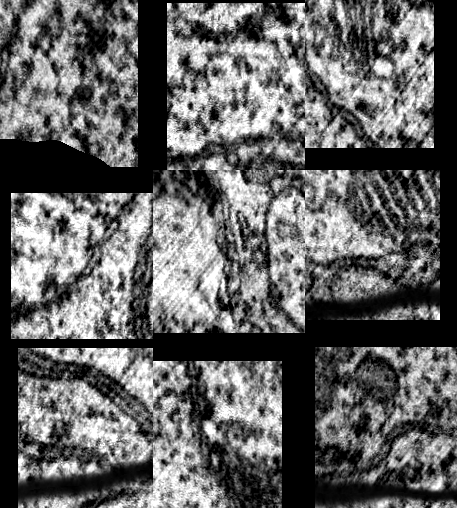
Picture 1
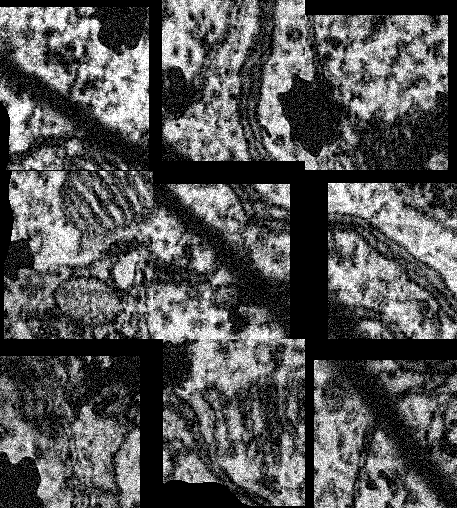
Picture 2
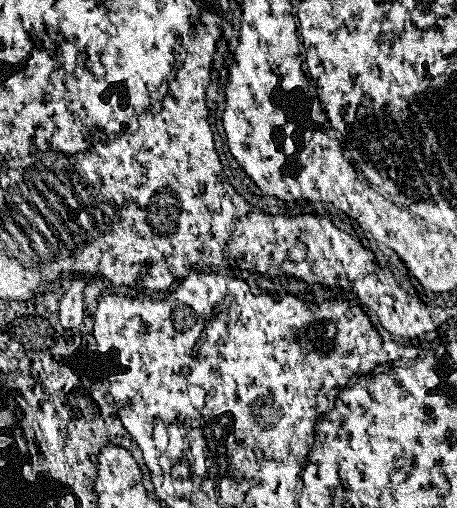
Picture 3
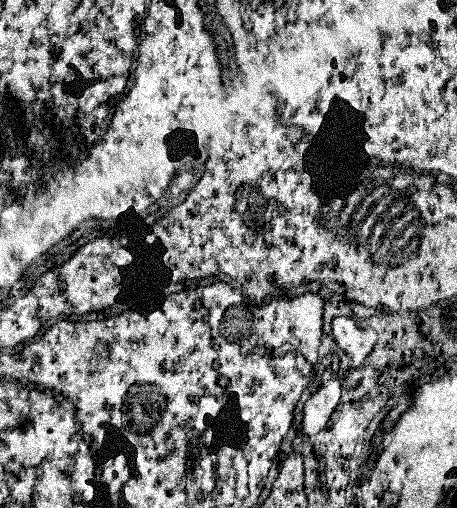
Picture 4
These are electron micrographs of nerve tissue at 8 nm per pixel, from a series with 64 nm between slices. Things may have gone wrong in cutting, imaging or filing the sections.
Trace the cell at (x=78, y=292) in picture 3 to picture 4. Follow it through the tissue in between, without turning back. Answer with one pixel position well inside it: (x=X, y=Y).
(x=357, y=343)

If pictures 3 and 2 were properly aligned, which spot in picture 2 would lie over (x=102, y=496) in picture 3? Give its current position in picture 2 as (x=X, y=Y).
(x=126, y=490)

